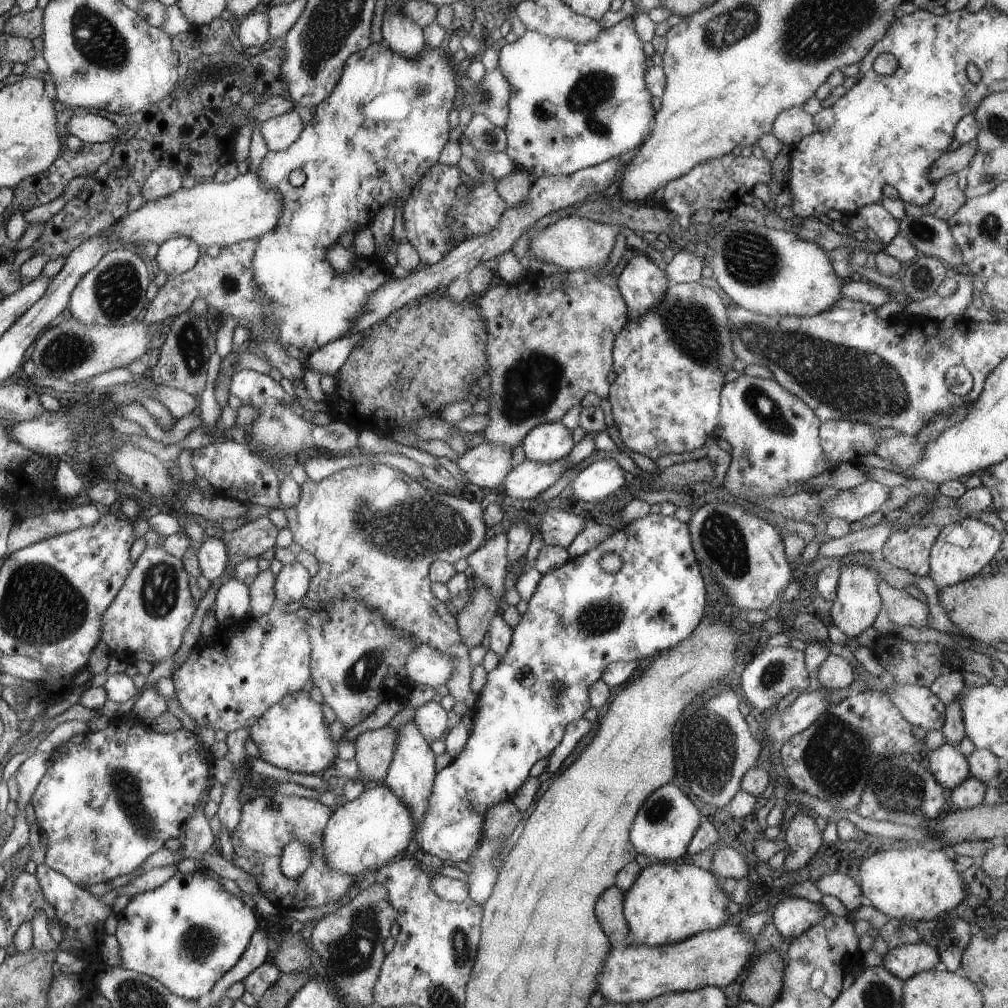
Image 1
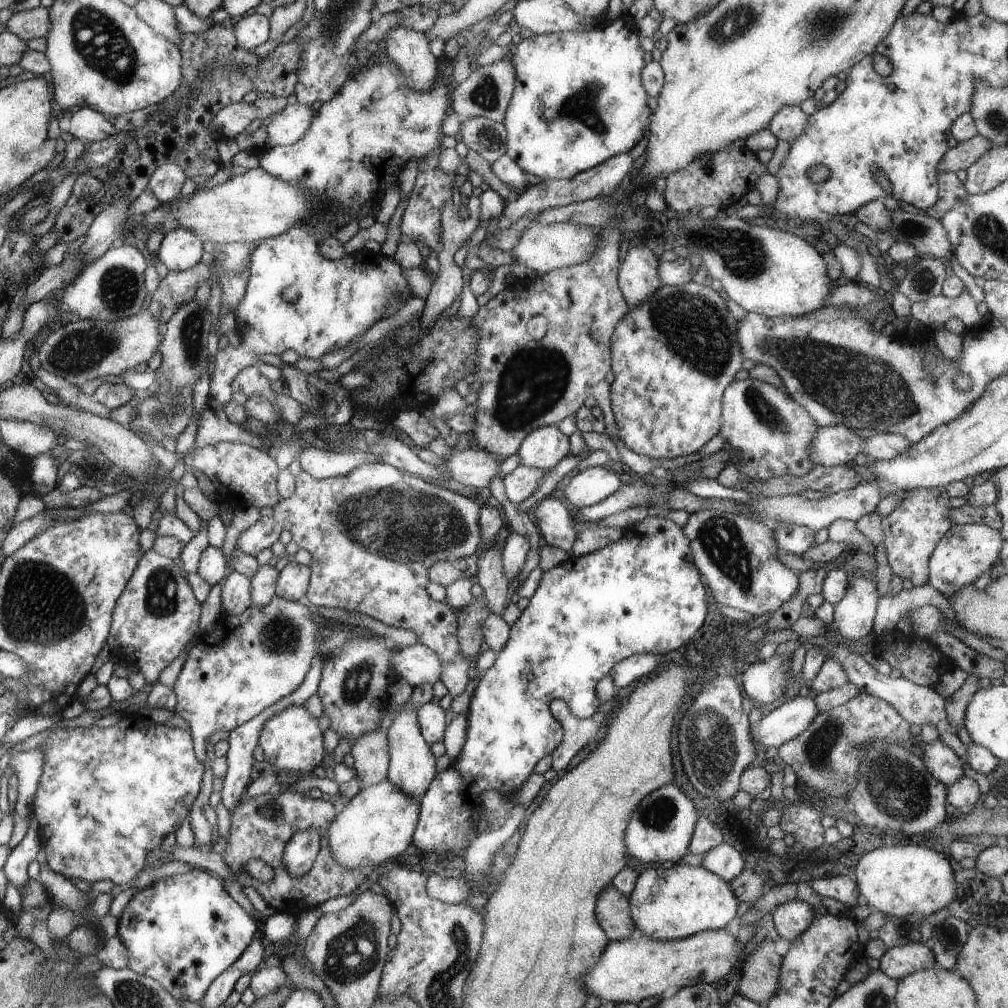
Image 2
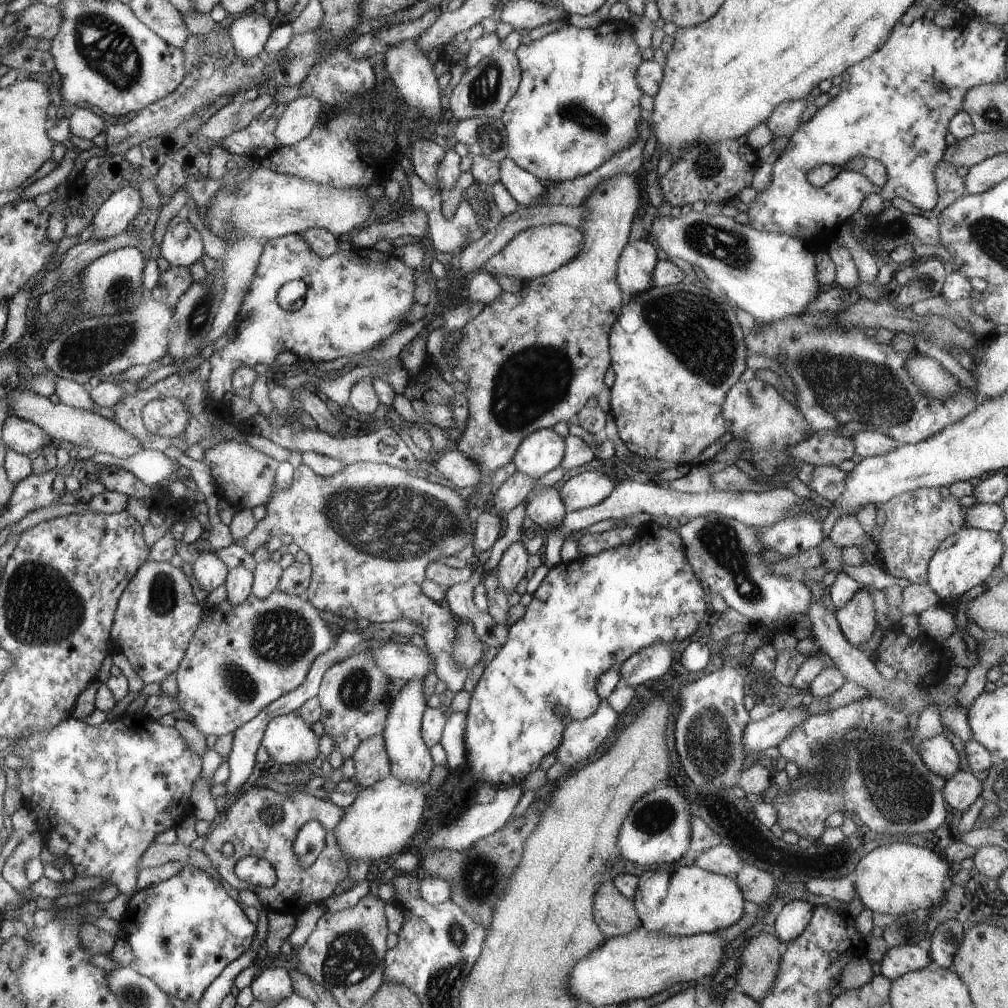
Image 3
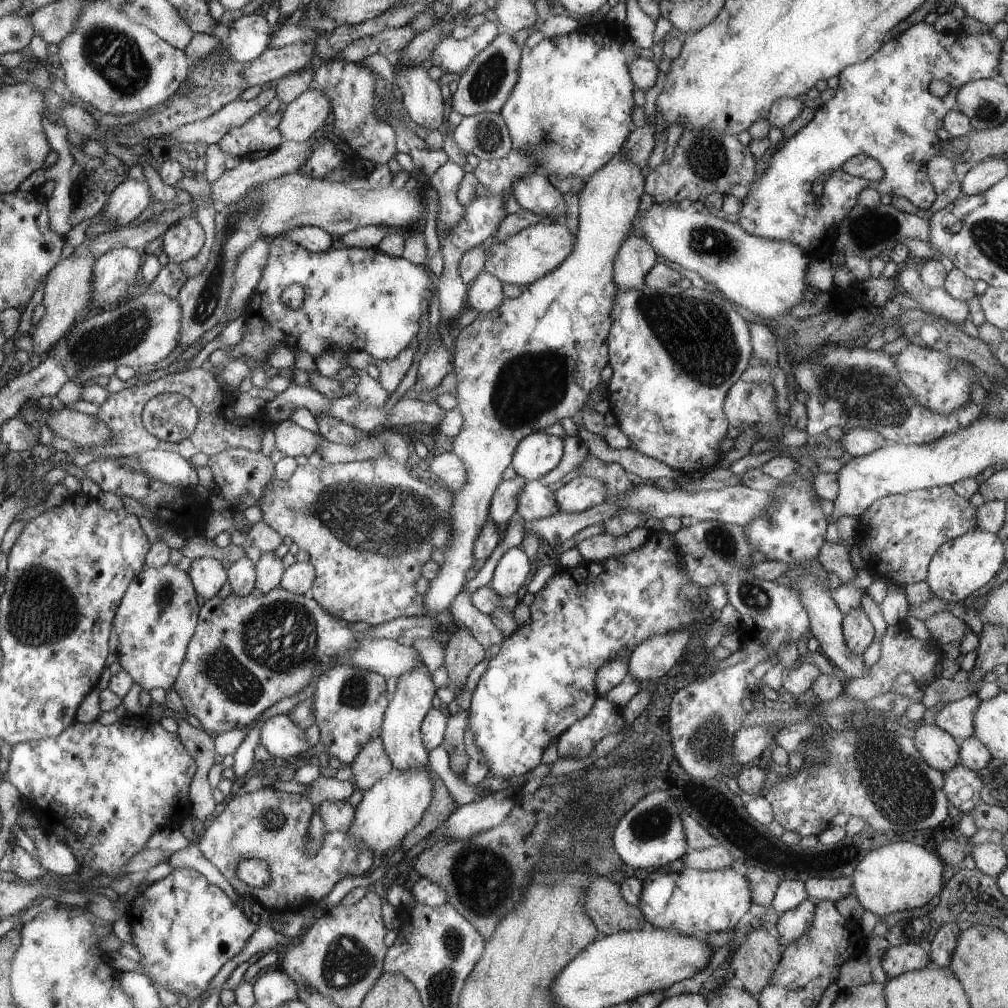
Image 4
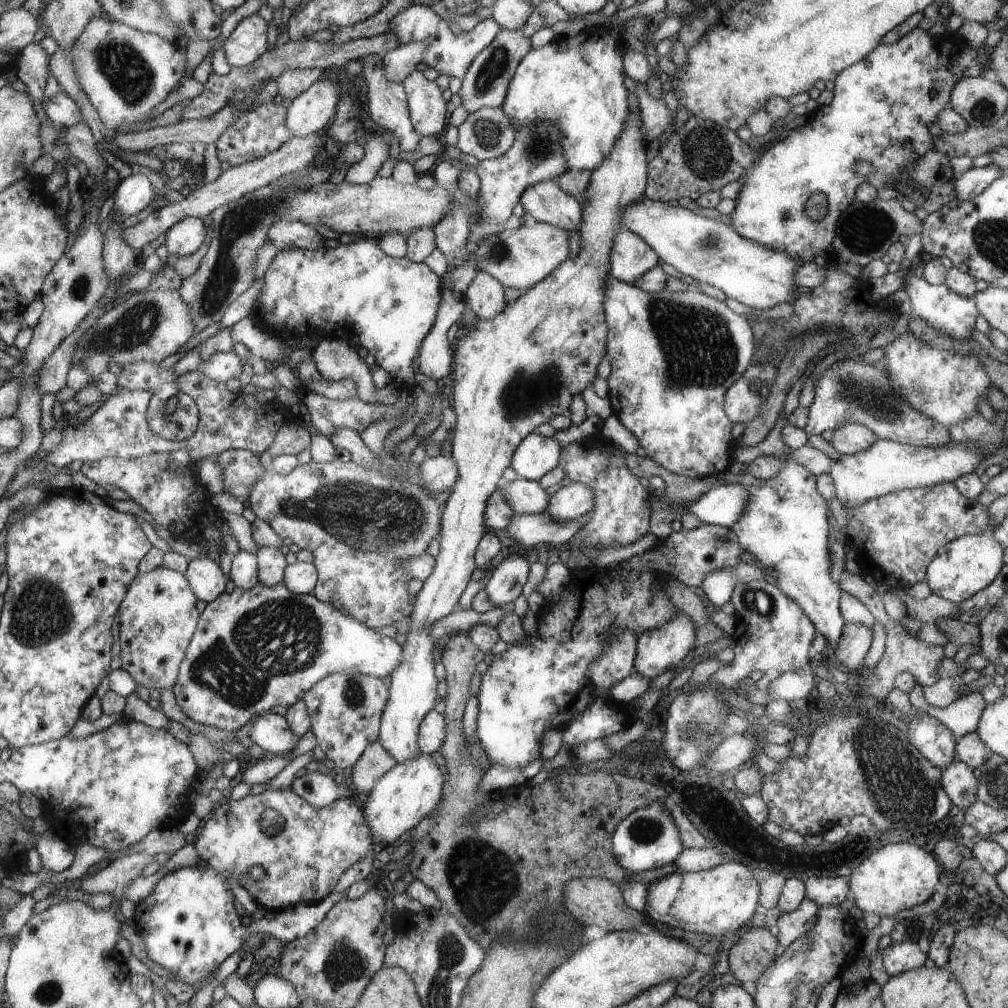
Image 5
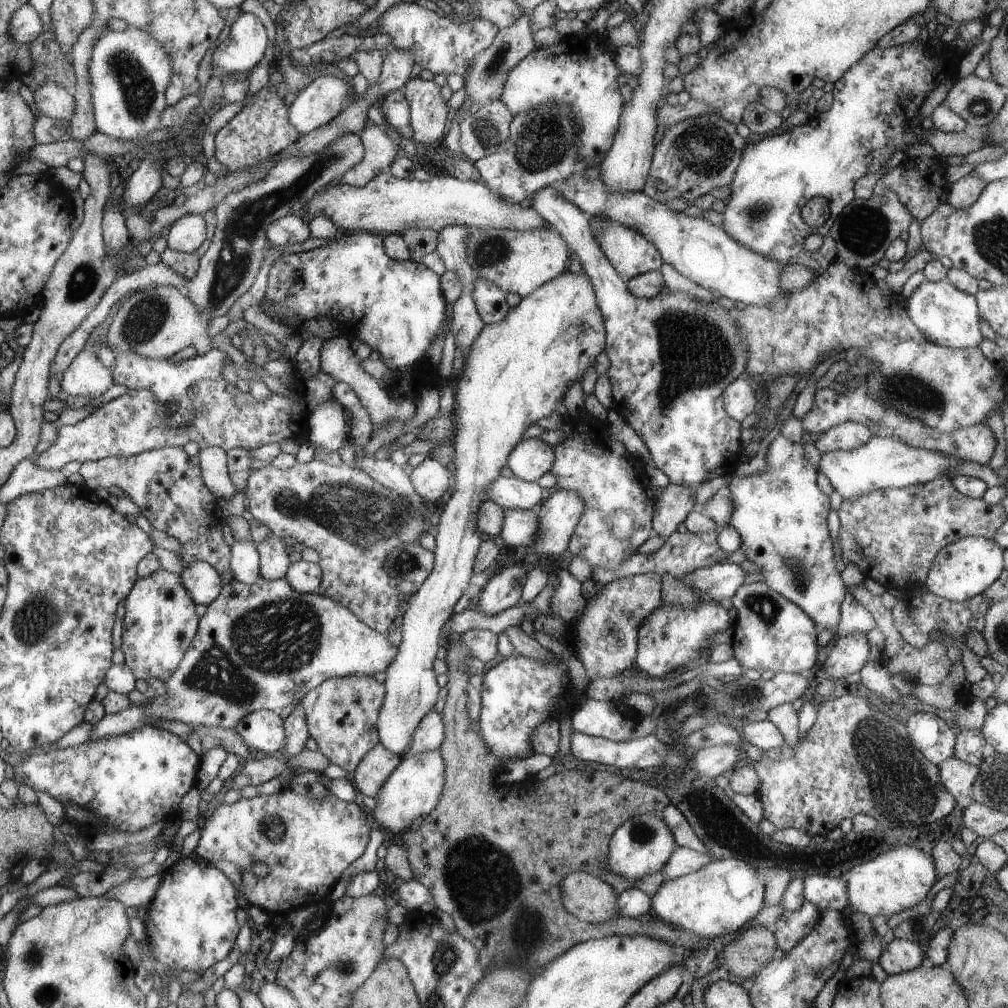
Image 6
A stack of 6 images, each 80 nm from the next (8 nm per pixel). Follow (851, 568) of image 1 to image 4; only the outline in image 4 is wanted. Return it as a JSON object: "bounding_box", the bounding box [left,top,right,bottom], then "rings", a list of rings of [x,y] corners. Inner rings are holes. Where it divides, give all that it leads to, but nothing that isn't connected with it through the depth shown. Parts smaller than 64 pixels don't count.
{"bounding_box":[841,606,875,655],"rings":[[[861,606],[843,616],[841,629],[849,649],[857,655],[873,643],[875,628]]]}

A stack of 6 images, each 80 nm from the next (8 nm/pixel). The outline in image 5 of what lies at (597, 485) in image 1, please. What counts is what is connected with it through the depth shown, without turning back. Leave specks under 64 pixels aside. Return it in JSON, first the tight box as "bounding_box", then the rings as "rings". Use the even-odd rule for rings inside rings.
{"bounding_box":[548,481,595,521],"rings":[[[570,481],[550,497],[548,513],[553,519],[562,521],[580,518],[590,513],[595,505],[595,492],[590,485]]]}

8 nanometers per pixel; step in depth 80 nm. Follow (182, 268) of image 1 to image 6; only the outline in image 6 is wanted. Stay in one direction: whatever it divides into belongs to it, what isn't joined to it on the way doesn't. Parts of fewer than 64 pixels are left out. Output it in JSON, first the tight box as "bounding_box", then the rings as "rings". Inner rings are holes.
{"bounding_box":[167,214,206,253],"rings":[[[187,214],[168,229],[167,247],[181,253],[194,253],[206,240],[206,221],[202,215]]]}

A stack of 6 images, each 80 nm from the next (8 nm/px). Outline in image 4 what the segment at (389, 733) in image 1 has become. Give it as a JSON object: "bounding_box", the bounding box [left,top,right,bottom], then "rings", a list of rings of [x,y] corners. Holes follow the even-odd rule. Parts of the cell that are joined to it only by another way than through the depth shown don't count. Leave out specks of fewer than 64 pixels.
{"bounding_box":[350,737,394,792],"rings":[[[381,737],[365,744],[350,767],[353,770],[353,784],[362,792],[372,788],[394,769],[392,758],[385,751]]]}

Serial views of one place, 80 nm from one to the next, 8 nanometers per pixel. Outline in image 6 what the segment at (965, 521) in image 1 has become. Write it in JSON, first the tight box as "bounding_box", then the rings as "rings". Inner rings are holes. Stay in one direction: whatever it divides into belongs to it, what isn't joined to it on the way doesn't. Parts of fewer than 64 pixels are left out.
{"bounding_box":[925,537,1004,602],"rings":[[[966,537],[947,544],[934,558],[925,587],[940,598],[962,602],[986,592],[1004,570],[1003,552],[996,541],[982,537]]]}

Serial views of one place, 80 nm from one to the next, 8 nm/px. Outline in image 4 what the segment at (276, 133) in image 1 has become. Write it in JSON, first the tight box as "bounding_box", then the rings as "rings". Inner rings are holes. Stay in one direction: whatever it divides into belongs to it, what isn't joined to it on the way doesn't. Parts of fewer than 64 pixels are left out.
{"bounding_box":[280,89,329,143],"rings":[[[306,89],[289,102],[283,112],[280,129],[285,141],[305,143],[328,125],[329,97],[318,89]]]}

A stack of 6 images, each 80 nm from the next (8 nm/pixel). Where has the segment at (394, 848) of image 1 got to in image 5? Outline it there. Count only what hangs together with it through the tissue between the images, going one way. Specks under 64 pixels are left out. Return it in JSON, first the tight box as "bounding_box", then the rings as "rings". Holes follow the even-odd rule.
{"bounding_box":[362,755,444,847],"rings":[[[431,755],[418,757],[398,763],[376,784],[362,804],[365,820],[372,832],[377,847],[397,845],[407,837],[409,831],[437,807],[444,796],[444,776]]]}

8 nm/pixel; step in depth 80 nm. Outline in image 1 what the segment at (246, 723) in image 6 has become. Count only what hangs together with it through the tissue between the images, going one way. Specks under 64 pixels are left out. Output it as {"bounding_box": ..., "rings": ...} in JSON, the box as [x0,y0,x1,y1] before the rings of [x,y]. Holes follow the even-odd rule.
{"bounding_box":[249,691,336,775],"rings":[[[296,691],[286,695],[280,703],[270,707],[249,728],[251,740],[258,747],[262,760],[290,772],[315,775],[330,768],[336,760],[336,742],[330,738],[330,730],[324,722],[322,708],[308,691]]]}

